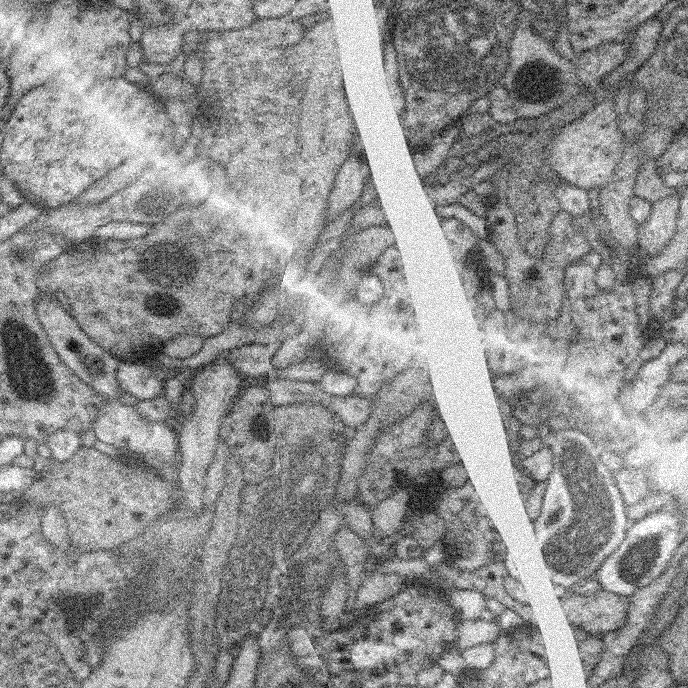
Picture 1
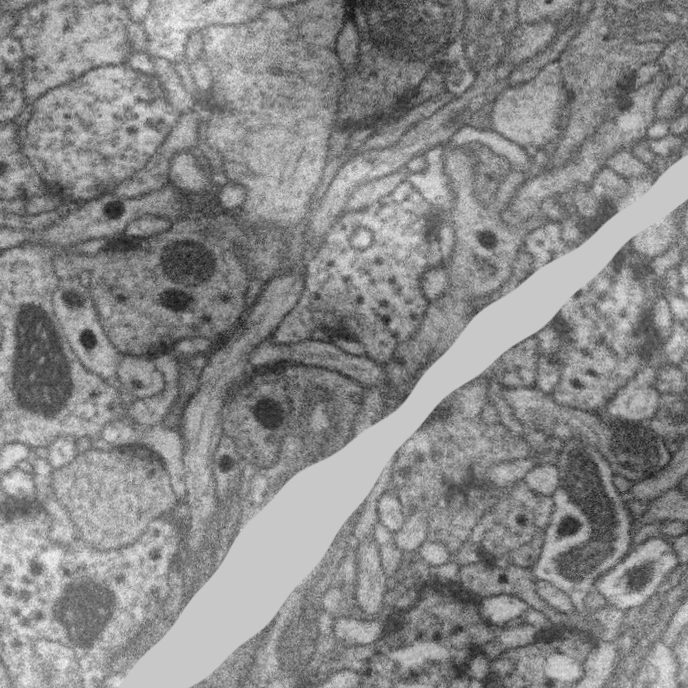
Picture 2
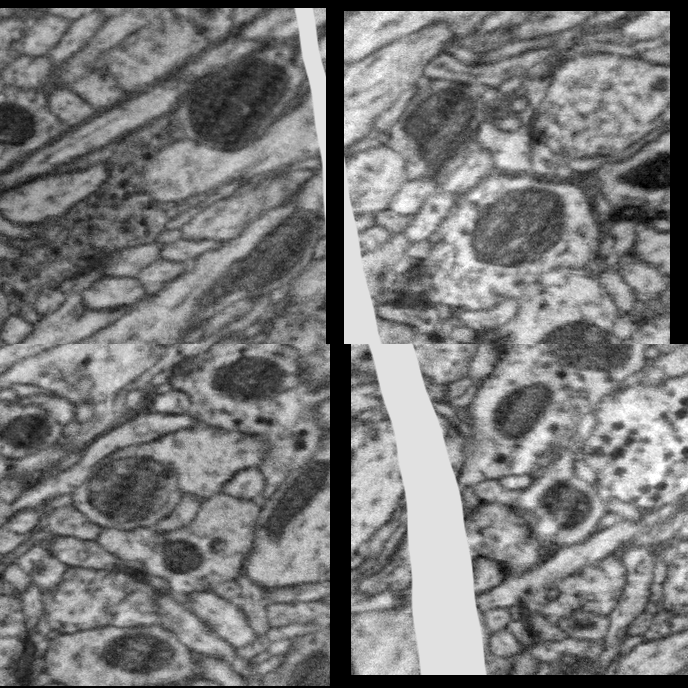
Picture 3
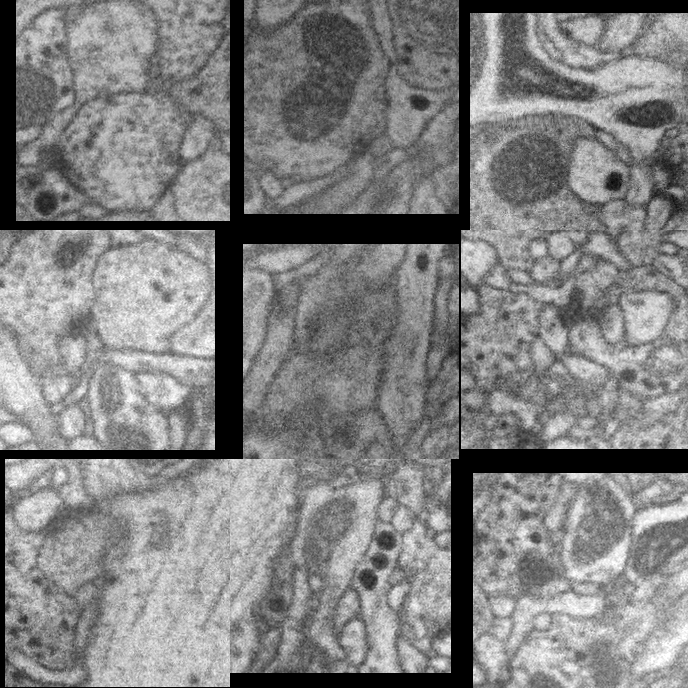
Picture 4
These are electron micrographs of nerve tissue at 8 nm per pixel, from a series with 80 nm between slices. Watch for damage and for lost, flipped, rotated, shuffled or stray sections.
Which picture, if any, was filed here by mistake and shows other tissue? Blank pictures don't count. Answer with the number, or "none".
3

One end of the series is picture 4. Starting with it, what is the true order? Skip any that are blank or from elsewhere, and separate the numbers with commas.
4, 1, 2

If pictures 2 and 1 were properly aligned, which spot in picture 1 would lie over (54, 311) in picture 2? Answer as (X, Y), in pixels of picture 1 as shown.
(30, 315)

